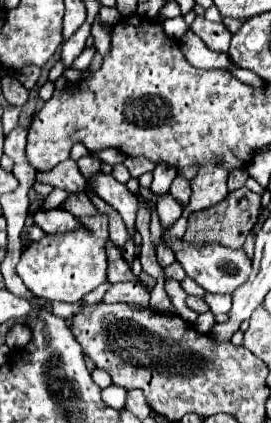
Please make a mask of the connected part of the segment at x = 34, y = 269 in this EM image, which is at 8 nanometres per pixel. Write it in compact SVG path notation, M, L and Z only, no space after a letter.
M97 212L95 216L81 216L79 220L83 224L81 228L67 234L45 236L21 254L17 274L37 298L79 302L85 294L106 281L108 260L105 256L105 240L109 238L107 218Z

